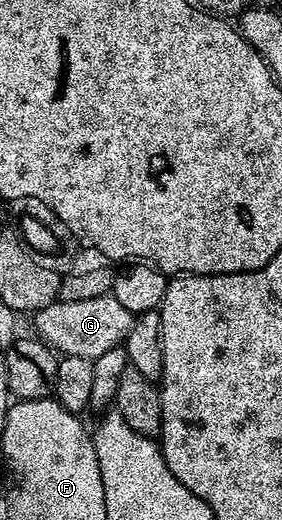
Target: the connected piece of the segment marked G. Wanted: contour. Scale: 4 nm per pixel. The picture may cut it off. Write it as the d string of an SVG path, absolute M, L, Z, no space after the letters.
M111 294L87 298L87 302L61 300L32 313L31 316L34 326L37 327L36 335L50 348L67 356L78 356L92 361L97 360L99 354L107 354L107 350L122 347L122 338L131 330L134 319L134 313L118 309L117 299Z

